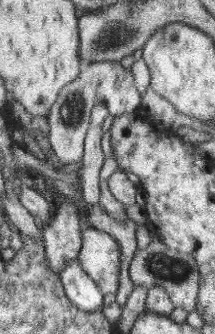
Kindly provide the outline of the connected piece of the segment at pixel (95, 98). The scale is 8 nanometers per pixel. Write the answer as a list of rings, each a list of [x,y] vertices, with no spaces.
[[[95,61],[88,63],[83,72],[59,93],[58,100],[48,114],[50,128],[48,141],[63,164],[82,160],[85,153],[85,139],[91,126],[91,109],[103,101],[112,116],[127,114],[141,107],[141,96],[134,83],[132,70],[124,68],[120,61]]]

